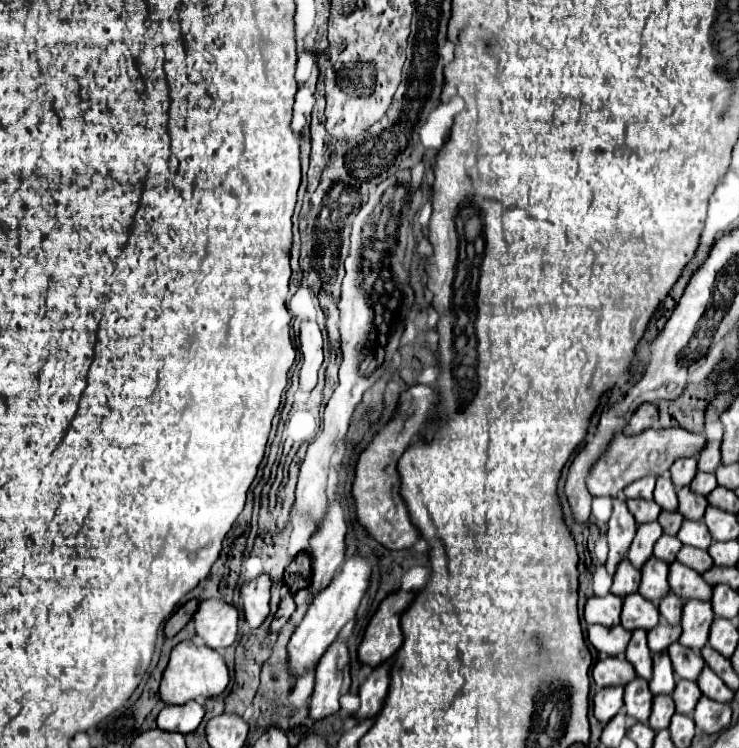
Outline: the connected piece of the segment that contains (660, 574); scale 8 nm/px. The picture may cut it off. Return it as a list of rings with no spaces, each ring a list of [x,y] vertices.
[[[650,557],[642,567],[642,579],[640,579],[638,593],[642,597],[658,603],[662,597],[666,597],[670,593],[666,575],[668,575],[668,565],[656,557]]]

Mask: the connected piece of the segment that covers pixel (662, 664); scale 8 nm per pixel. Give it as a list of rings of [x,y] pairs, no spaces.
[[[666,651],[654,653],[654,677],[650,681],[650,691],[654,695],[670,695],[674,691],[676,677],[672,671],[672,663]]]

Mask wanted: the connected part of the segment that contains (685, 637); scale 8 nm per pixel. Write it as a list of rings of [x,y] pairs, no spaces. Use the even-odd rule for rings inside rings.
[[[698,599],[686,601],[682,611],[682,635],[678,641],[694,651],[702,649],[708,643],[712,621],[714,613],[710,601],[698,601]]]

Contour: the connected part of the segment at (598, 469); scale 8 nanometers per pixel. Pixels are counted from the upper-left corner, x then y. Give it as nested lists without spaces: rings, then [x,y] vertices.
[[[678,427],[658,429],[658,431],[650,429],[650,431],[644,431],[634,437],[626,437],[624,433],[618,433],[612,439],[604,457],[592,467],[590,477],[586,481],[588,491],[594,497],[602,497],[602,495],[616,497],[624,487],[628,487],[636,479],[642,479],[646,475],[658,477],[658,475],[666,473],[670,469],[670,465],[680,457],[698,457],[702,447],[706,447],[706,443],[708,443],[706,437],[702,437],[698,433],[690,433],[686,429],[678,429]]]

